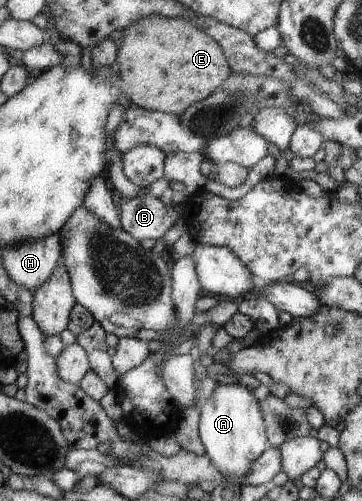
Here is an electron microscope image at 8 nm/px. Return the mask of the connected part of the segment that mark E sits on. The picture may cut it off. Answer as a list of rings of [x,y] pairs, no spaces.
[[[150,16],[124,30],[115,69],[133,105],[180,116],[196,102],[209,98],[230,77],[232,66],[212,36],[186,18]]]

